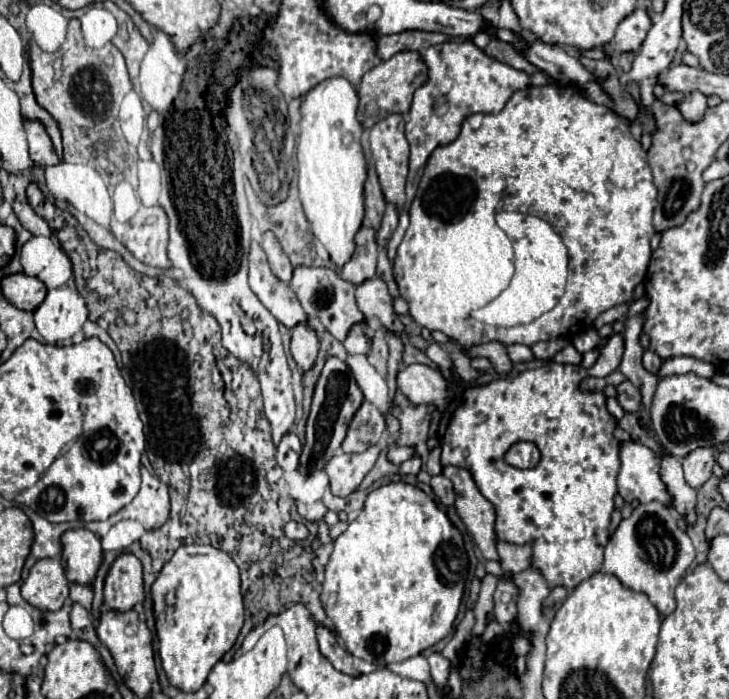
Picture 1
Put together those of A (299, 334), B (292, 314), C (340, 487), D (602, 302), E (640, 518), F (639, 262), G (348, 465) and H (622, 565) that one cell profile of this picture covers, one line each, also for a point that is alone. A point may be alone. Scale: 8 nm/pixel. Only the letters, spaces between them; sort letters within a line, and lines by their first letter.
A
B
C G
D F
E H

